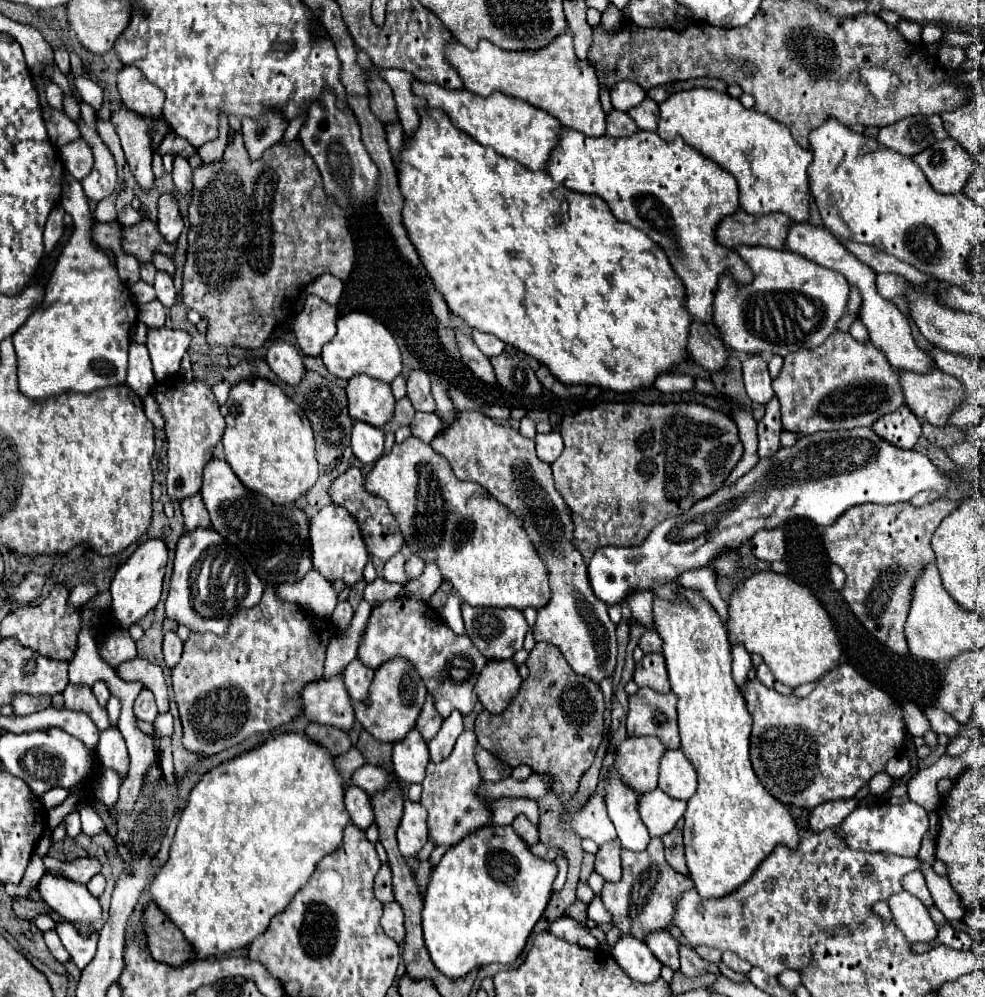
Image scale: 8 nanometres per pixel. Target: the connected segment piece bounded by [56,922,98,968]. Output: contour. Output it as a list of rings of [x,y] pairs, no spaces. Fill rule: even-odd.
[[[58,922],[56,932],[78,968],[84,968],[94,958],[98,934],[94,934],[90,938],[82,938],[80,934],[76,934],[76,928],[72,928],[72,924],[68,924],[68,922]]]

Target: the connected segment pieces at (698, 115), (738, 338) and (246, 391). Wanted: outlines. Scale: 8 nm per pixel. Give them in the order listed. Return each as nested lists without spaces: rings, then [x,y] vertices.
[[[694,88],[694,90],[684,90],[684,92],[676,92],[676,94],[672,94],[666,102],[662,102],[660,104],[660,122],[658,122],[658,130],[656,130],[658,134],[660,134],[660,138],[664,138],[664,140],[668,140],[668,134],[678,134],[678,136],[682,136],[682,140],[688,144],[688,146],[692,146],[694,150],[698,150],[700,154],[704,154],[706,158],[710,158],[710,160],[714,160],[716,164],[720,164],[722,168],[726,168],[728,172],[732,172],[734,174],[734,178],[738,180],[738,190],[740,190],[740,206],[748,212],[748,214],[768,214],[768,212],[782,212],[782,214],[786,214],[786,216],[790,216],[792,220],[808,220],[808,216],[810,216],[810,182],[808,182],[808,164],[812,162],[812,154],[810,154],[810,150],[804,150],[804,148],[800,148],[794,140],[792,140],[792,136],[788,134],[788,128],[784,128],[782,124],[778,124],[778,122],[774,122],[772,118],[768,118],[768,116],[764,116],[764,114],[758,114],[756,110],[746,110],[738,100],[734,100],[734,98],[730,98],[728,94],[720,94],[720,92],[714,92],[714,90],[706,90],[706,88]]]
[[[738,246],[736,252],[744,260],[744,264],[752,270],[754,278],[750,284],[740,286],[736,280],[732,280],[734,276],[730,272],[724,272],[720,276],[712,318],[724,346],[746,354],[786,356],[800,348],[816,348],[834,332],[838,318],[846,310],[846,300],[850,292],[848,284],[844,284],[844,276],[828,268],[820,268],[816,266],[816,262],[788,250],[774,250],[764,246]]]
[[[254,378],[238,382],[220,408],[226,420],[224,452],[240,482],[270,498],[274,504],[294,504],[318,480],[318,464],[314,456],[312,426],[298,404],[294,404],[276,384]]]

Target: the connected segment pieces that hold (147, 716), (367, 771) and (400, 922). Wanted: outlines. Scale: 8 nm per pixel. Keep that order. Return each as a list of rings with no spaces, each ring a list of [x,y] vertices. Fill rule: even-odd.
[[[142,688],[142,692],[138,694],[136,702],[134,702],[134,716],[138,720],[146,720],[146,722],[154,722],[158,712],[156,712],[156,700],[154,694],[148,688]]]
[[[364,764],[352,774],[352,784],[366,790],[370,796],[376,794],[378,790],[384,790],[390,784],[390,780],[392,778],[388,770],[380,766],[372,766],[372,764]]]
[[[396,902],[384,904],[384,914],[382,914],[380,922],[382,922],[384,932],[392,940],[402,944],[402,940],[404,940],[404,912],[402,912],[400,904],[396,904]]]

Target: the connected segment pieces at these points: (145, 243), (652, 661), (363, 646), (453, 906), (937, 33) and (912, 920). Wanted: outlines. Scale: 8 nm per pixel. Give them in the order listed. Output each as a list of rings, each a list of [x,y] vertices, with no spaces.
[[[142,220],[134,226],[128,226],[124,228],[124,240],[122,240],[122,246],[126,252],[134,254],[140,262],[146,262],[146,260],[152,260],[152,252],[158,250],[166,256],[172,256],[174,254],[174,244],[168,244],[162,240],[158,228],[154,222],[150,220]]]
[[[660,652],[654,654],[644,654],[644,658],[636,664],[634,672],[634,682],[644,688],[654,688],[656,692],[670,692],[670,682],[668,682],[668,672],[666,672],[666,660]]]
[[[400,596],[372,608],[358,648],[358,660],[376,670],[392,658],[404,658],[418,670],[442,718],[446,718],[452,710],[458,710],[462,716],[474,710],[478,702],[474,684],[488,660],[478,652],[466,634],[454,634],[430,604],[410,596]]]
[[[484,826],[460,840],[460,844],[452,846],[442,856],[440,864],[432,870],[424,892],[424,942],[436,968],[444,976],[456,980],[474,968],[488,964],[512,964],[526,946],[528,934],[532,932],[550,900],[554,878],[554,862],[532,856],[528,844],[516,836],[512,826]]]
[[[926,24],[922,28],[922,40],[924,44],[930,44],[930,42],[936,42],[942,38],[942,28],[936,28],[934,24]]]
[[[900,892],[888,900],[896,926],[906,936],[910,944],[916,942],[932,942],[938,938],[938,926],[930,918],[928,908],[912,894]]]

